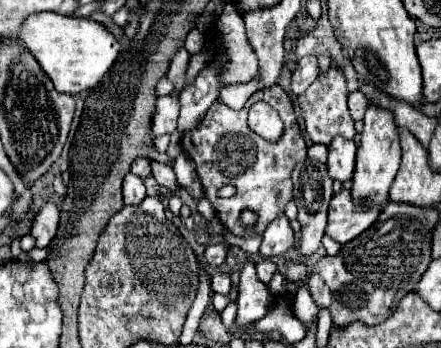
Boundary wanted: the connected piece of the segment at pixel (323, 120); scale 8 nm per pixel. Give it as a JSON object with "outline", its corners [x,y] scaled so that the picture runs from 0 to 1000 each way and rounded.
{"outline":[[[748,195],[744,213],[726,213],[721,230],[676,282],[680,310],[689,316],[694,379],[703,385],[707,408],[748,414],[757,391],[780,391],[785,402],[798,402],[807,391],[803,345],[798,345],[798,333],[789,322],[785,287],[789,287],[789,259],[785,259],[780,218],[776,218],[776,207],[766,195]]]}

